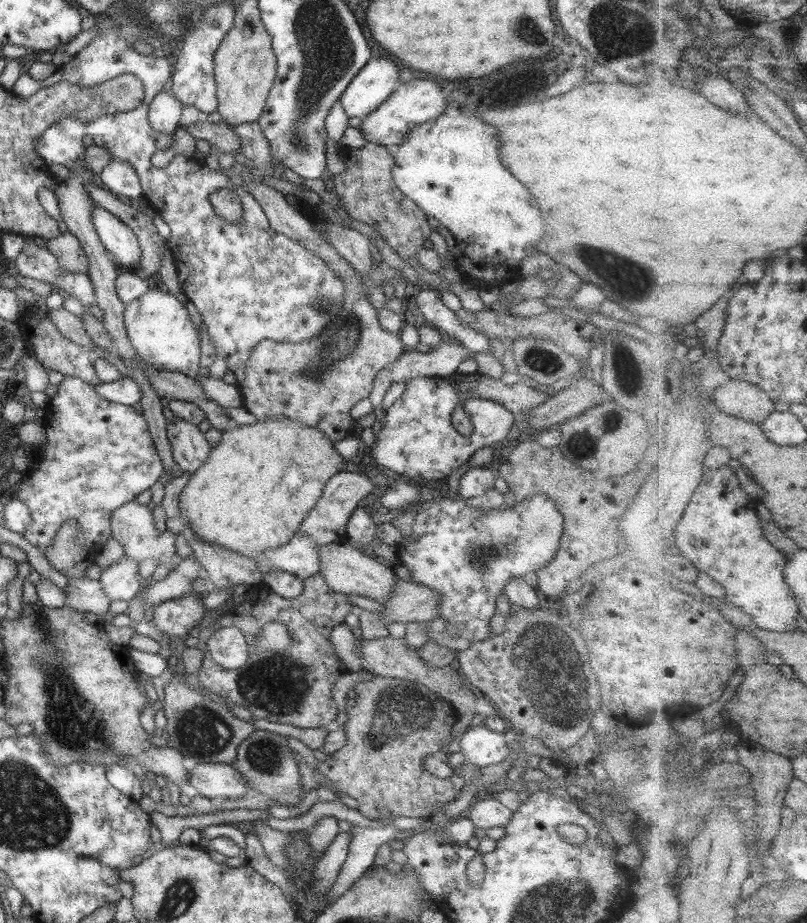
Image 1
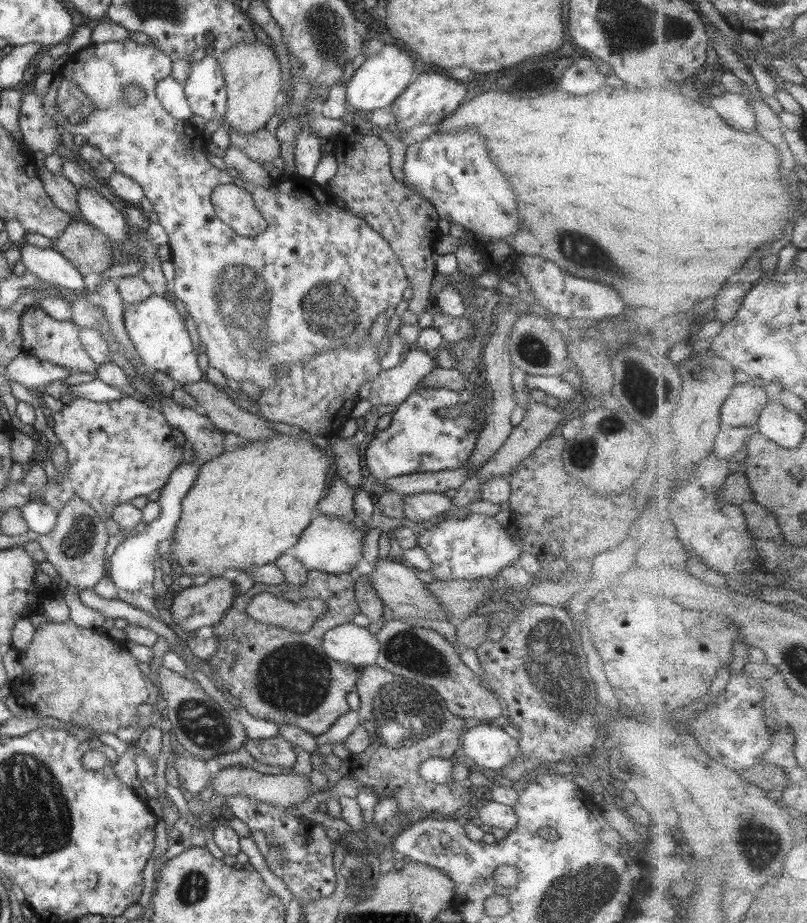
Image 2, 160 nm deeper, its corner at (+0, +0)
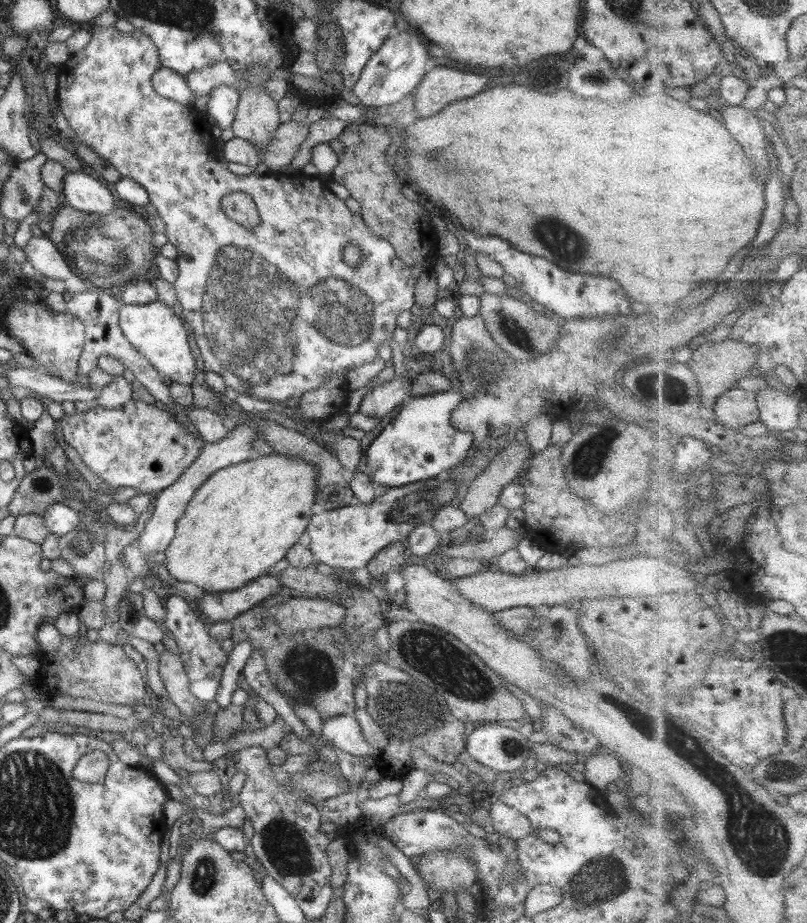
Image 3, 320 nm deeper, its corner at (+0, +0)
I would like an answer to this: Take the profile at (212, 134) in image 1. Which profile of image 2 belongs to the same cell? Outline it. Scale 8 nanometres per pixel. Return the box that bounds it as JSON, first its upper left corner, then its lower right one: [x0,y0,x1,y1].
[226,128,279,165]

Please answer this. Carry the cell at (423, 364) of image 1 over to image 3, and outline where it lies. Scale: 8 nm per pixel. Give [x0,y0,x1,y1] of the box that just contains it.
[358,376,410,418]

